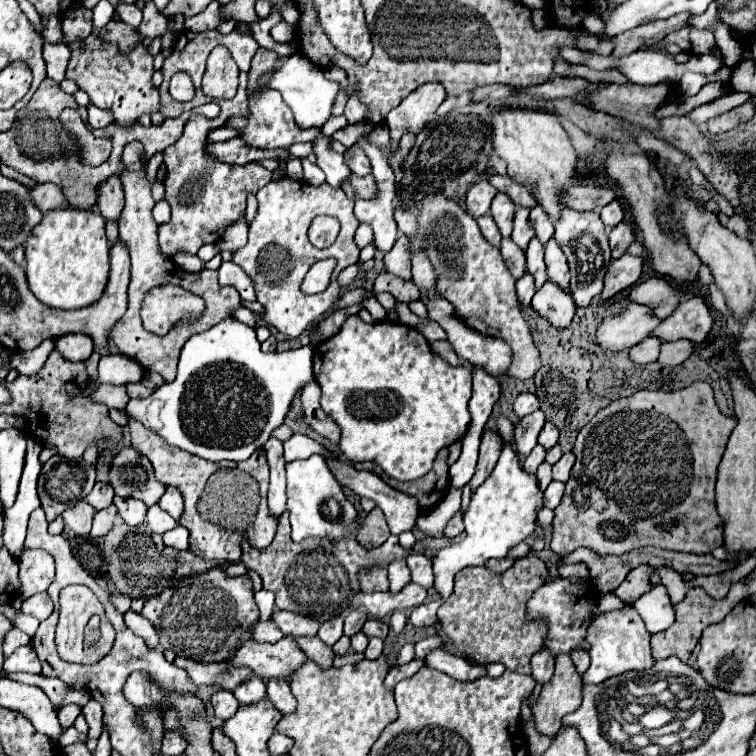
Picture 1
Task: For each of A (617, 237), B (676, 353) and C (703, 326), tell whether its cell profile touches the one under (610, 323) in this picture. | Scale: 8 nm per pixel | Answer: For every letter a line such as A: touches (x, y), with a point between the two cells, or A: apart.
A: apart
B: apart
C: touches (654, 329)

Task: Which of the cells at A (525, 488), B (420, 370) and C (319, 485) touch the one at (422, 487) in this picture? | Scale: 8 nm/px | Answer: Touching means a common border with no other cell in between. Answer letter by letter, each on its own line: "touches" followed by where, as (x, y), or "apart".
A: apart
B: touches (420, 477)
C: apart

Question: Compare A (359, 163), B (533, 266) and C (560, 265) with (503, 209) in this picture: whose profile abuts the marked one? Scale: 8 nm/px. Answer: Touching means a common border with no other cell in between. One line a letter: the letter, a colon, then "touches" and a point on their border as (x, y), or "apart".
A: apart
B: apart
C: apart

